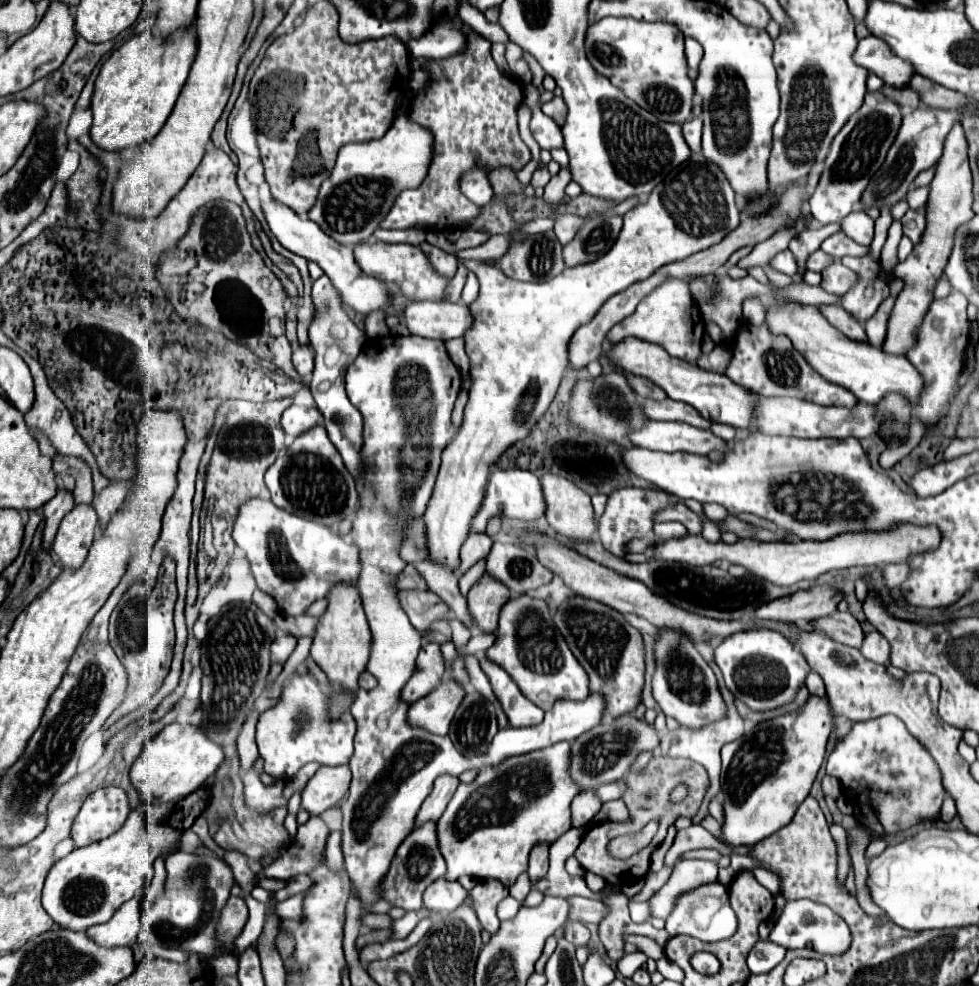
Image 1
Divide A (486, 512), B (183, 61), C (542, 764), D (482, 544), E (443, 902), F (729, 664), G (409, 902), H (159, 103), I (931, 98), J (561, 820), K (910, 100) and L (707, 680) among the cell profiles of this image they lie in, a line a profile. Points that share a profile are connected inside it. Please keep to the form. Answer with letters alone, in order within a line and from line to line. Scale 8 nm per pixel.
A
B H
C J
D
E
F
G
I
K
L

